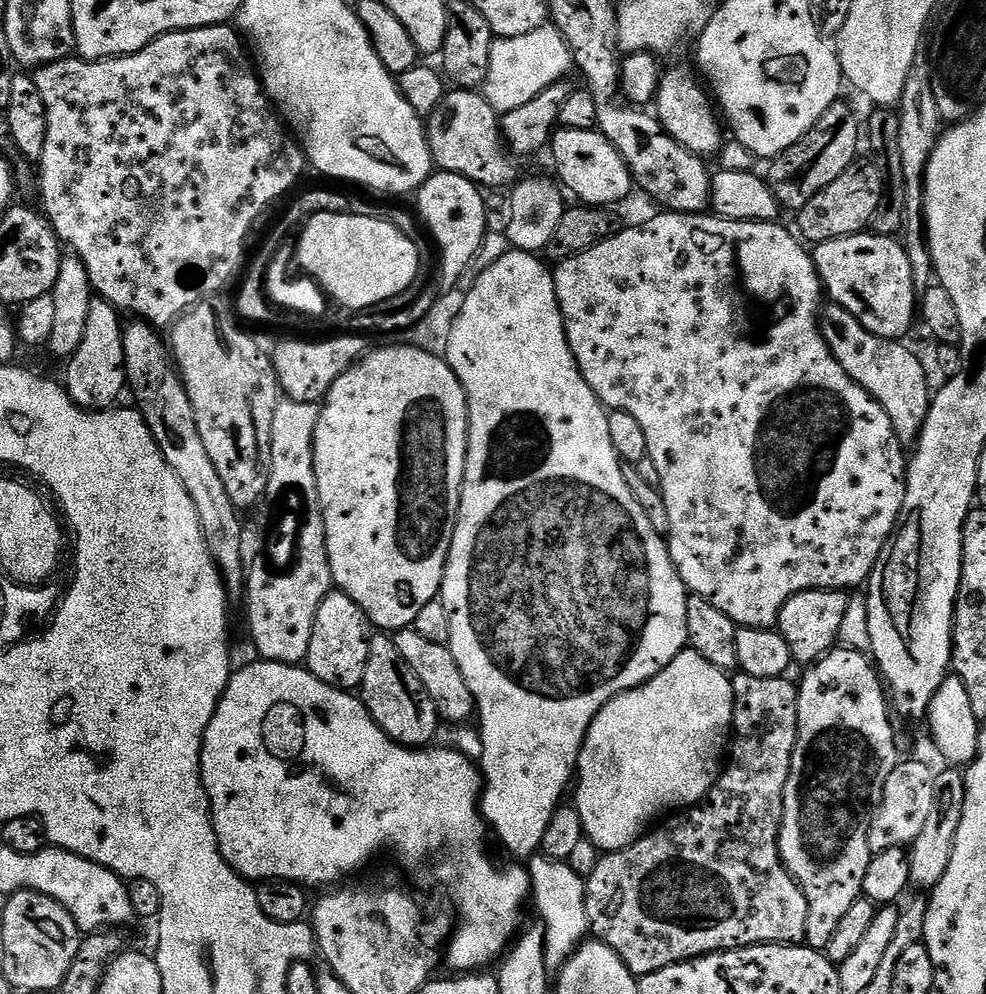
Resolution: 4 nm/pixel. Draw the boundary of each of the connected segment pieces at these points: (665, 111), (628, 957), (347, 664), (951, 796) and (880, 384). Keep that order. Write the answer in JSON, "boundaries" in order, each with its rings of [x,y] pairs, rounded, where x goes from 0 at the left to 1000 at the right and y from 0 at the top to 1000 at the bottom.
{"boundaries":[[[[682,68],[670,75],[669,86],[665,89],[663,116],[680,135],[680,139],[684,139],[684,143],[696,147],[696,151],[700,151],[706,157],[719,159],[718,157],[729,151],[730,144],[734,141],[735,130],[715,86],[708,79],[707,73],[703,72],[698,68]]],[[[747,675],[741,681],[744,694],[744,718],[740,737],[740,764],[731,776],[730,782],[716,799],[716,803],[700,813],[678,820],[668,831],[653,838],[648,845],[626,857],[610,860],[601,877],[594,882],[594,924],[599,941],[610,950],[617,950],[627,964],[648,984],[663,980],[681,970],[694,966],[707,966],[721,958],[743,958],[745,954],[762,954],[765,950],[806,950],[810,951],[817,940],[819,908],[808,891],[807,884],[795,874],[791,865],[791,824],[795,818],[795,796],[801,783],[801,767],[809,742],[809,698],[810,691],[799,682],[765,682],[765,678]]],[[[338,594],[333,601],[323,610],[323,618],[318,622],[318,638],[314,638],[314,654],[310,671],[318,677],[327,686],[331,686],[340,692],[350,694],[364,693],[367,682],[371,678],[371,666],[375,658],[375,629],[373,619],[359,606],[359,602],[352,600],[350,596]]],[[[966,771],[958,772],[958,774],[958,777],[955,777],[955,775],[949,777],[949,786],[947,787],[947,795],[949,798],[947,799],[947,807],[944,808],[943,820],[940,822],[940,826],[936,828],[935,835],[931,838],[931,843],[927,843],[927,847],[923,850],[923,856],[920,858],[921,870],[923,871],[923,889],[924,892],[926,894],[929,893],[929,895],[937,895],[933,893],[938,893],[938,895],[948,893],[950,887],[955,883],[955,879],[959,879],[959,871],[963,869],[963,859],[967,855],[968,839],[972,835],[972,827],[974,827],[976,823],[976,807],[978,806],[978,777],[971,775]]],[[[852,306],[833,309],[830,329],[840,350],[864,383],[870,384],[899,412],[914,448],[925,449],[942,416],[945,394],[934,362],[916,343],[886,337]]]]}

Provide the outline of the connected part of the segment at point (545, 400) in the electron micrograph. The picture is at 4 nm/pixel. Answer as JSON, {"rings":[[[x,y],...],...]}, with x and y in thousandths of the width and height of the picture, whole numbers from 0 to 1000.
{"rings":[[[517,252],[501,268],[490,271],[472,296],[469,314],[459,324],[455,348],[451,359],[460,376],[473,380],[471,395],[475,401],[475,460],[471,470],[471,488],[467,494],[467,515],[462,518],[462,532],[450,570],[450,585],[446,588],[445,603],[452,610],[452,622],[456,622],[454,651],[477,690],[477,698],[483,704],[482,715],[487,720],[485,735],[489,742],[489,800],[487,815],[491,828],[503,836],[522,864],[534,866],[549,856],[551,840],[559,821],[573,804],[572,792],[581,784],[586,773],[588,753],[600,723],[619,705],[631,696],[651,690],[663,682],[690,656],[698,646],[696,634],[696,606],[700,599],[692,581],[686,576],[684,565],[677,556],[674,540],[668,539],[655,521],[655,513],[647,509],[639,489],[635,489],[633,471],[619,449],[619,432],[615,430],[617,414],[609,401],[598,392],[584,367],[582,356],[576,347],[568,305],[564,299],[564,283],[557,267],[547,257]]]}

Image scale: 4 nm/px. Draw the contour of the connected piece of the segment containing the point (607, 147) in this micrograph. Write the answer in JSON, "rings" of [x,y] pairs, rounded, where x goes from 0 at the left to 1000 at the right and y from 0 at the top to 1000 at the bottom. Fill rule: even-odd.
{"rings":[[[568,129],[560,134],[559,153],[567,184],[577,194],[580,192],[589,206],[625,207],[628,201],[643,193],[643,182],[631,155],[627,155],[627,151],[608,131]]]}

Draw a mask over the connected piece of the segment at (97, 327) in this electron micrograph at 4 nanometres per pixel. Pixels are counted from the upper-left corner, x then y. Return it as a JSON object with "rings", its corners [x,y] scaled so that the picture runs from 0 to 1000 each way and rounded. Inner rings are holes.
{"rings":[[[94,300],[94,302],[91,304],[91,316],[87,319],[87,332],[83,335],[83,345],[79,347],[79,352],[68,363],[69,375],[67,375],[65,379],[63,379],[63,385],[65,389],[69,391],[70,400],[73,401],[73,403],[75,403],[75,405],[78,406],[80,410],[86,410],[88,414],[104,414],[115,409],[115,407],[117,407],[119,403],[121,403],[118,401],[120,401],[122,397],[127,397],[128,387],[130,385],[129,374],[126,371],[125,360],[125,336],[127,327],[124,325],[124,323],[122,324],[122,322],[124,322],[123,315],[118,313],[118,309],[116,309],[115,306],[100,300]]]}

